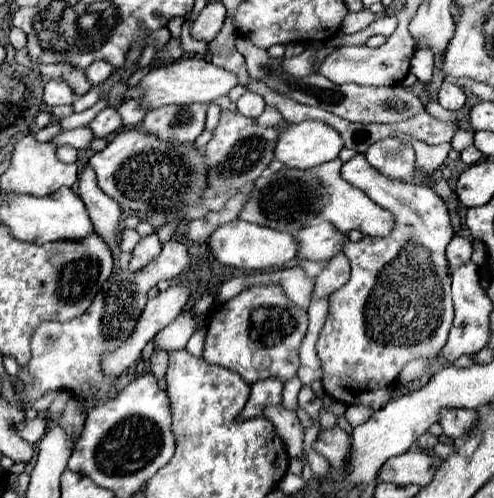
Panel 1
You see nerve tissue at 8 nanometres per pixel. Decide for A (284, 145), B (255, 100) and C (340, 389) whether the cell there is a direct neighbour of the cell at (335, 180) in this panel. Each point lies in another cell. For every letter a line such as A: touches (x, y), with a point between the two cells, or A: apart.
A: touches (323, 163)
B: apart
C: touches (373, 201)

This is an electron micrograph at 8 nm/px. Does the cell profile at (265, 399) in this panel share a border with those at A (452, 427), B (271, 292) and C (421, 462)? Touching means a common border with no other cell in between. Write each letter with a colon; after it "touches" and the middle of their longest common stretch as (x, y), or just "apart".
A: apart
B: touches (268, 377)
C: apart

